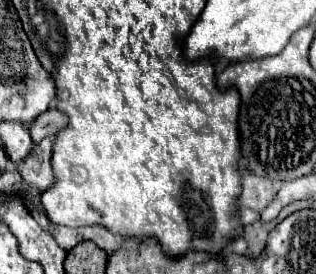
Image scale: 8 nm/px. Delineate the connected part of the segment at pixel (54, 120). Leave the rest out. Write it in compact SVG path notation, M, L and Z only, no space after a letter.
M49 108L47 112L39 114L39 116L33 120L33 124L29 126L29 134L31 134L33 144L39 144L39 142L43 140L43 136L51 136L51 134L55 134L57 130L61 130L65 122L67 122L65 114L61 114L61 112L55 110L55 108Z

